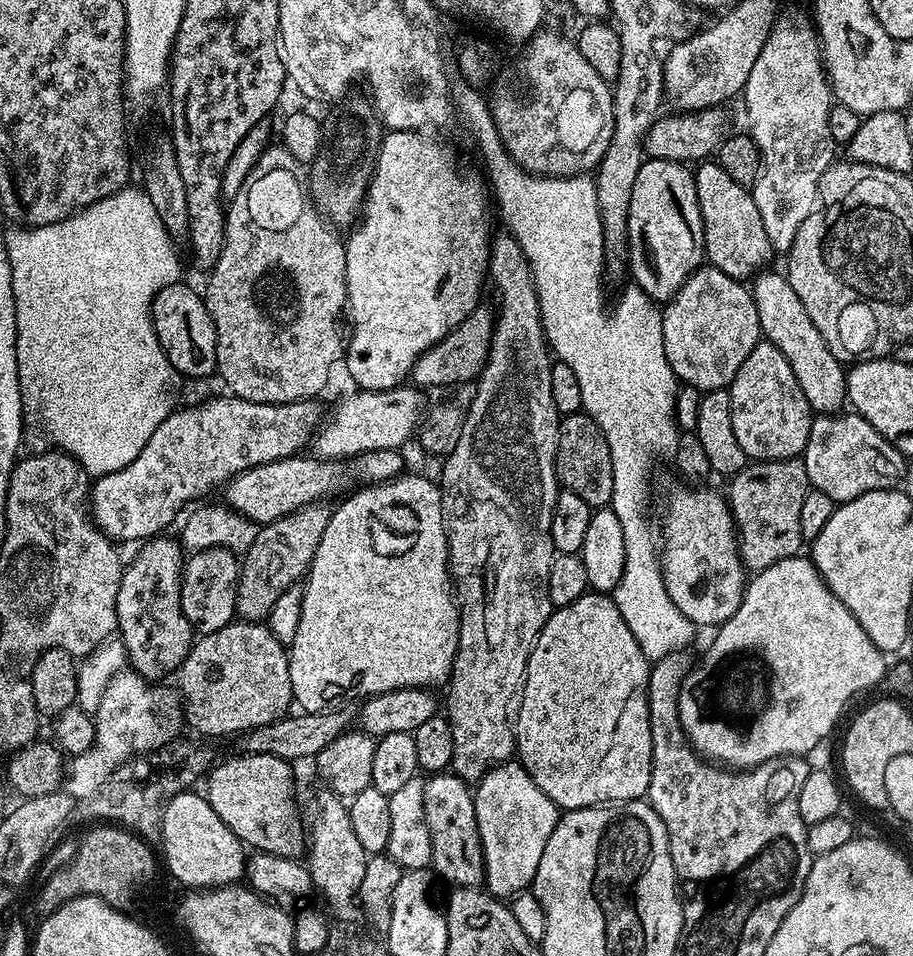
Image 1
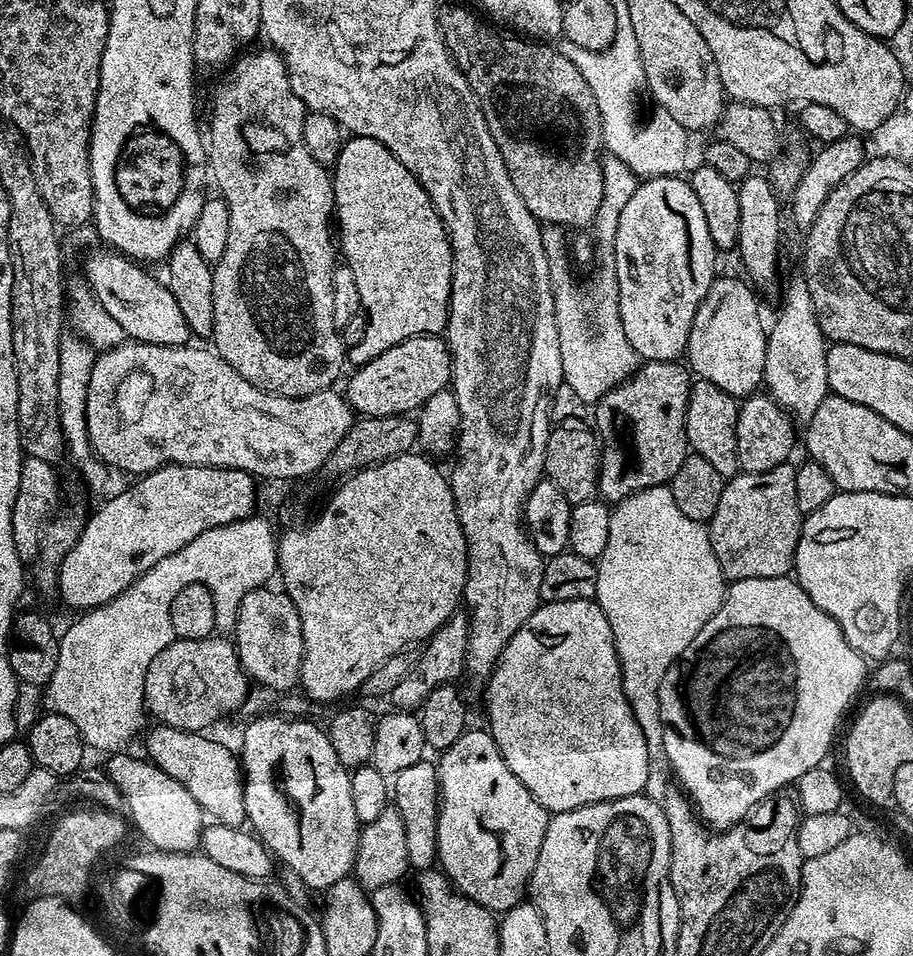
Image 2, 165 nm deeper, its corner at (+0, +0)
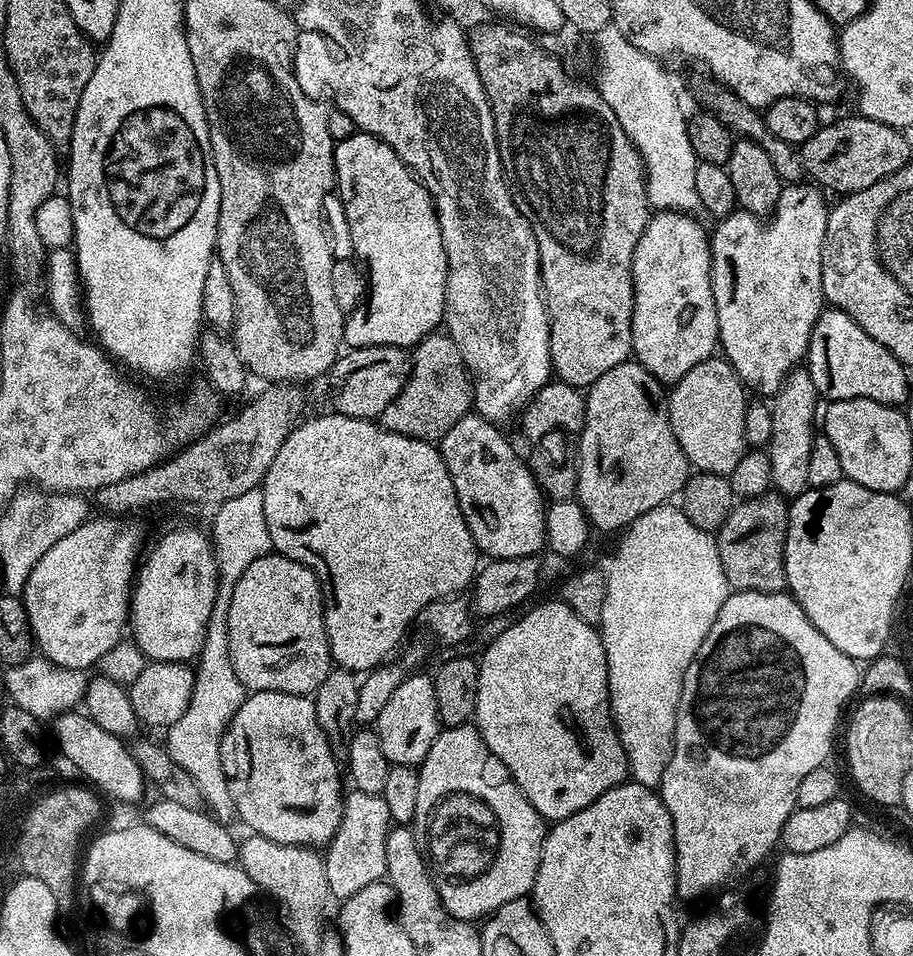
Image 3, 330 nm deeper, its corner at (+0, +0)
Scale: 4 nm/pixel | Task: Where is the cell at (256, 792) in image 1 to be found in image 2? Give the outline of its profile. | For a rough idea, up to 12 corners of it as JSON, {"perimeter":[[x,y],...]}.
{"perimeter":[[156,726],[147,759],[215,823],[241,827],[242,760],[208,734]]}

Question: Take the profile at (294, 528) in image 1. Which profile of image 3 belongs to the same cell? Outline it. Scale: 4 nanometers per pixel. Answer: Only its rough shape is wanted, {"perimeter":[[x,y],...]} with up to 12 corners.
{"perimeter":[[437,330],[411,349],[381,428],[439,442],[469,415],[472,377]]}

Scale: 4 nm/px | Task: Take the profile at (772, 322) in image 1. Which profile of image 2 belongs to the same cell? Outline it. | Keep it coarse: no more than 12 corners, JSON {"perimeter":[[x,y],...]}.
{"perimeter":[[767,175],[736,188],[738,253],[753,289],[780,276],[780,201]]}

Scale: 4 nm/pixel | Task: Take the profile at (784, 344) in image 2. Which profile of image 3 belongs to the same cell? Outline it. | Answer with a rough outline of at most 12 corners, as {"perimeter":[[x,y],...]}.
{"perimeter":[[807,369],[772,400],[766,451],[773,489],[807,489],[818,401]]}

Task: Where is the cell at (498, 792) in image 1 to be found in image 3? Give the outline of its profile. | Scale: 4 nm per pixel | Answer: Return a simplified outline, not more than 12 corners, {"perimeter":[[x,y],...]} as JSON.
{"perimeter":[[471,723],[418,765],[412,824],[446,910],[536,885],[546,821]]}

